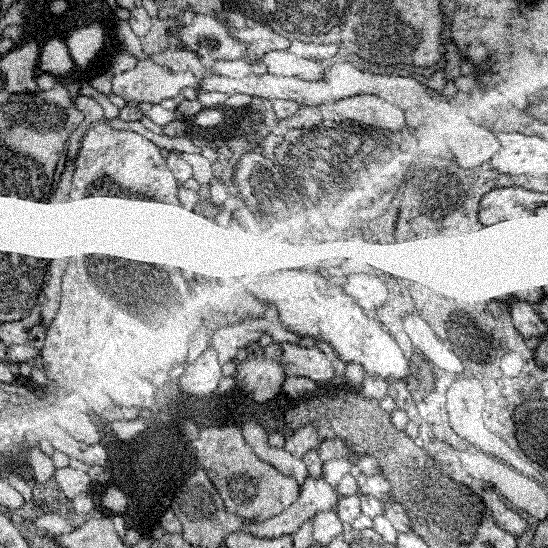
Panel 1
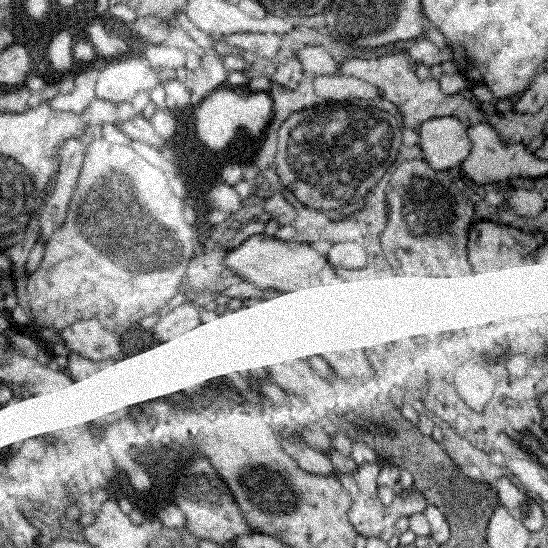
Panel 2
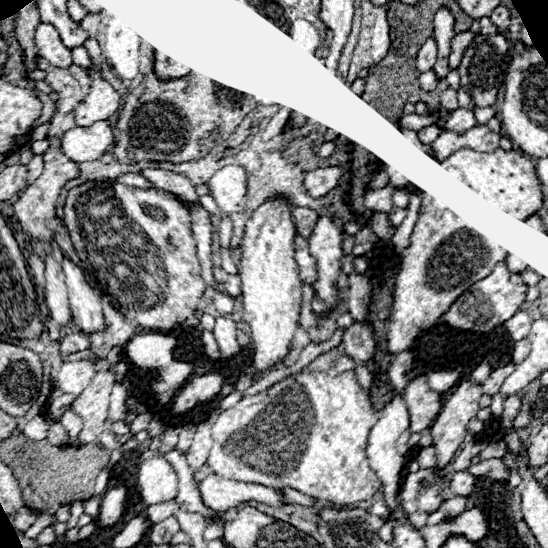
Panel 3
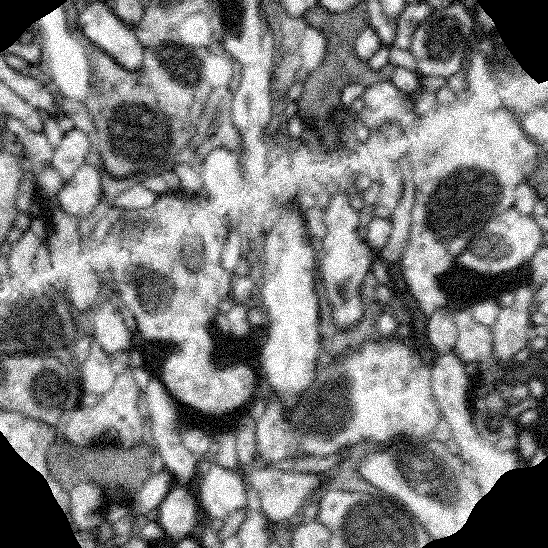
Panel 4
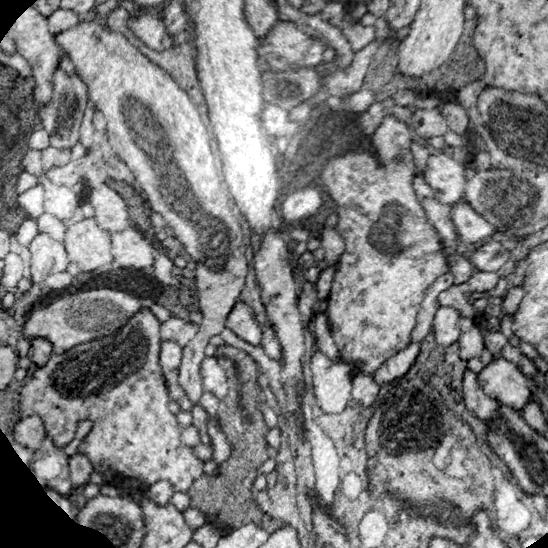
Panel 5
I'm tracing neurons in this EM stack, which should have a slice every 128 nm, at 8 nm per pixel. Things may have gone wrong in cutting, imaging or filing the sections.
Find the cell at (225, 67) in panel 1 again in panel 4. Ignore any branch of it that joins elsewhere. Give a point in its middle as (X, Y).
(97, 377)

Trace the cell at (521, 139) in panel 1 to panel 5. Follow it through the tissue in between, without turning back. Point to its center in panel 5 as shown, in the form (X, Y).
(470, 342)

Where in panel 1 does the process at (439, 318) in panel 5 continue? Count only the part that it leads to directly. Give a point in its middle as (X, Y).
(474, 144)

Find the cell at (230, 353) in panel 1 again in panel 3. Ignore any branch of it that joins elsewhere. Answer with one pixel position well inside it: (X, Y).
(308, 270)

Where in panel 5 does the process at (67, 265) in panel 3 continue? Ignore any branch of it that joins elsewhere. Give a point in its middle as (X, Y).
(444, 176)

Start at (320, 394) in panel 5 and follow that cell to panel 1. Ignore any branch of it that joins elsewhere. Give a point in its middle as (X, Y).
(369, 292)

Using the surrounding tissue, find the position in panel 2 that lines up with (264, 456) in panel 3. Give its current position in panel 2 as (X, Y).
(103, 207)

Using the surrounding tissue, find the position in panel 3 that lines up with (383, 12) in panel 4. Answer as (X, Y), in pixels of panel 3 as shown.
(442, 26)

